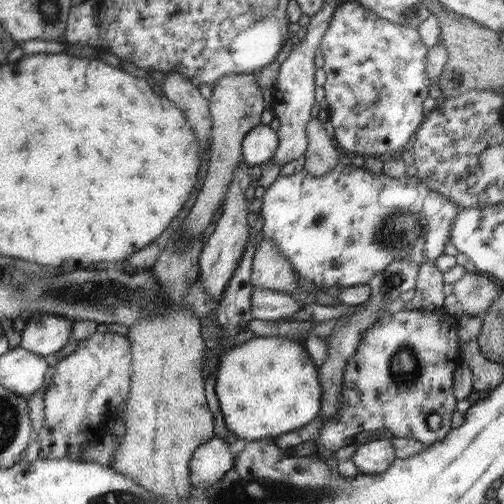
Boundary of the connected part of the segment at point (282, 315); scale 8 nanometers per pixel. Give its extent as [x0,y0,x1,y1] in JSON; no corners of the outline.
[250,288,300,322]

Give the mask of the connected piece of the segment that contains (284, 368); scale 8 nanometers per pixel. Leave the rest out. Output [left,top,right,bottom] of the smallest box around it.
[215,336,323,441]

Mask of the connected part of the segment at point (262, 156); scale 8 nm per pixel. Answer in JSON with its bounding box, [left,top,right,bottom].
[243,124,278,166]

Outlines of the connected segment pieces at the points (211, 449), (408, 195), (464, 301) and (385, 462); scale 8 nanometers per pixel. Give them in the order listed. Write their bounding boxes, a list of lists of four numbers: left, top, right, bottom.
[[191,438,232,486],[260,159,461,289],[453,272,501,315],[351,439,396,474]]

